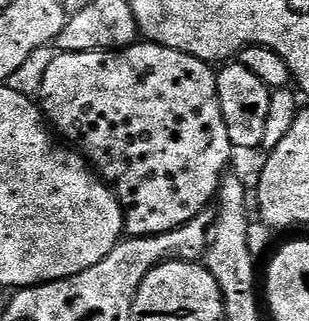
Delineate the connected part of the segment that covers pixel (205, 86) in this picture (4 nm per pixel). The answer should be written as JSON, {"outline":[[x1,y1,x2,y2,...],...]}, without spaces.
{"outline":[[147,40,125,49,58,52,56,56,41,77,39,108,48,124,80,150,101,180,117,194,117,202,125,210,128,236,175,231,175,227,183,227,183,223,206,212,212,201,214,204,235,150,227,135,227,123,223,123,217,73,210,62]]}

